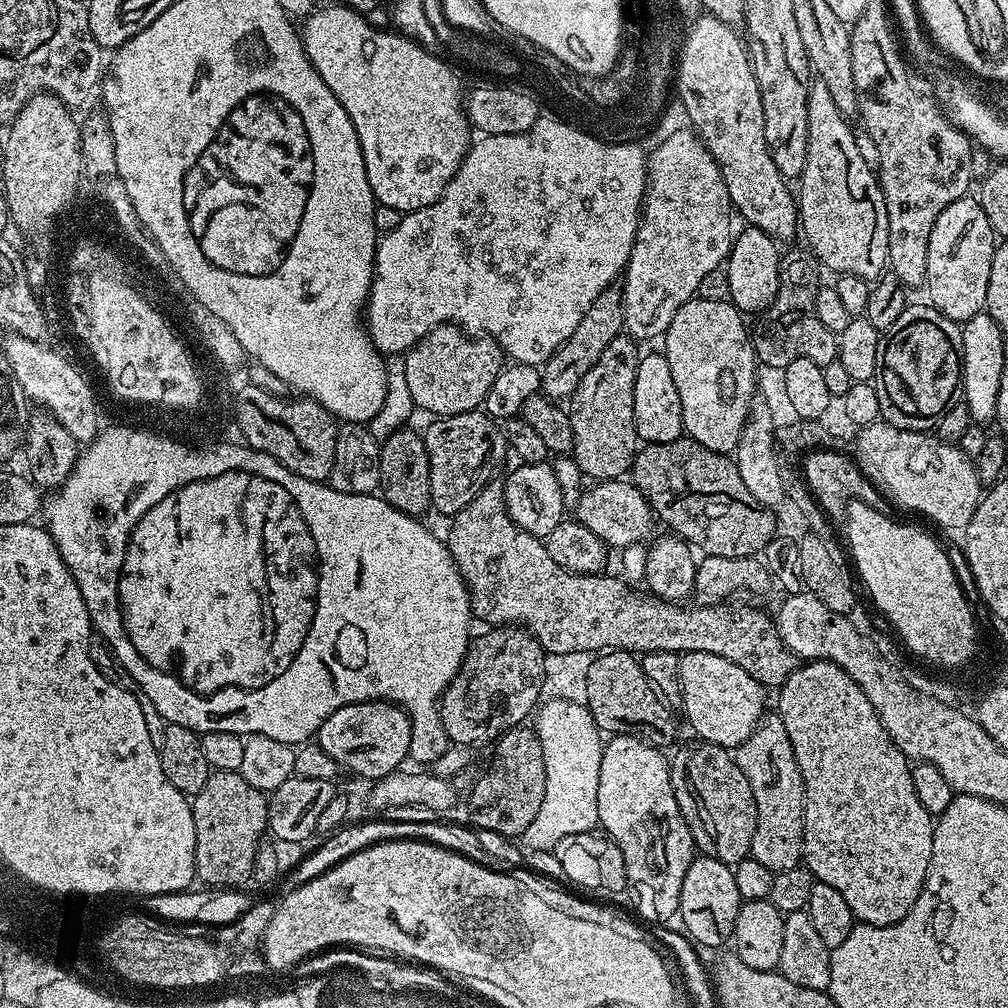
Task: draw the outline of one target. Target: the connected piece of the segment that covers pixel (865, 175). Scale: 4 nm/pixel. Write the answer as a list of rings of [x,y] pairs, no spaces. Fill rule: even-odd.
[[[817,79],[811,81],[806,102],[806,122],[806,162],[798,173],[798,224],[802,229],[802,236],[804,232],[811,255],[821,265],[824,263],[832,274],[857,276],[869,282],[875,281],[888,268],[888,219],[877,173],[869,157],[867,160],[864,157],[867,155],[858,146],[857,133],[852,132],[851,126],[848,125],[851,123],[838,110],[830,90],[826,90],[826,82]]]

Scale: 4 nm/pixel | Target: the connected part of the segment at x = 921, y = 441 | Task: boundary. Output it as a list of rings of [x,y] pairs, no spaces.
[[[877,422],[866,425],[855,434],[857,436],[854,459],[865,479],[881,497],[889,496],[898,507],[909,508],[912,512],[921,512],[926,519],[933,520],[944,528],[962,530],[967,526],[974,510],[980,504],[982,495],[982,483],[976,472],[973,457],[966,455],[960,447],[940,440],[931,431],[902,430],[893,424]]]

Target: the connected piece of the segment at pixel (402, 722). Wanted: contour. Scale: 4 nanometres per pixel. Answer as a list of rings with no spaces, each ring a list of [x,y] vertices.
[[[363,700],[360,704],[347,704],[334,710],[314,737],[315,743],[320,744],[341,769],[348,771],[349,768],[367,782],[378,781],[397,771],[403,765],[400,763],[410,756],[412,739],[409,713],[386,700]]]

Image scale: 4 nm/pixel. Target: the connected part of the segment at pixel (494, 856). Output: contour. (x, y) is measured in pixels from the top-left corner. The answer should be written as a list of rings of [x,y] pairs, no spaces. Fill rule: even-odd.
[[[426,818],[430,820],[364,820],[361,824],[345,823],[344,827],[336,829],[327,837],[325,844],[320,844],[288,877],[284,880],[284,888],[291,890],[301,888],[306,882],[318,878],[326,870],[330,870],[338,862],[358,854],[375,844],[381,844],[387,840],[425,840],[434,846],[442,846],[446,850],[454,850],[470,862],[478,862],[478,866],[486,866],[495,872],[508,872],[510,866],[504,861],[500,852],[484,845],[485,837],[477,829],[464,824],[447,824],[444,818]]]

